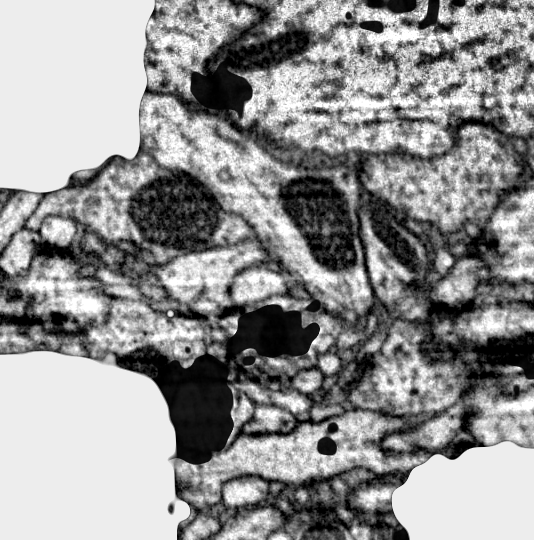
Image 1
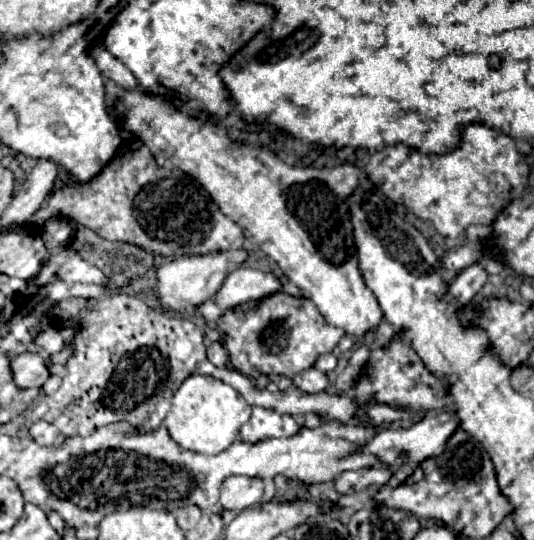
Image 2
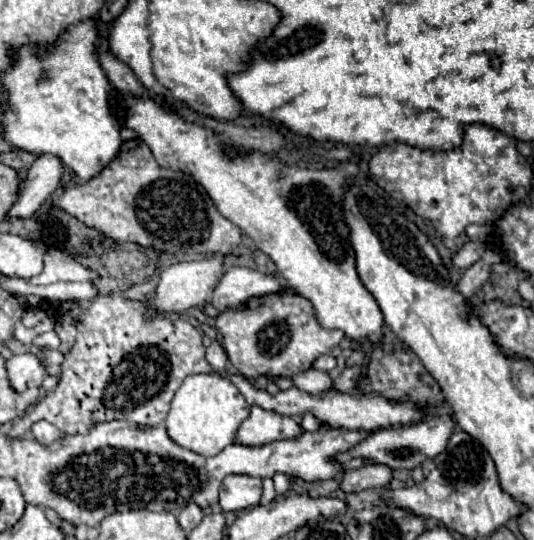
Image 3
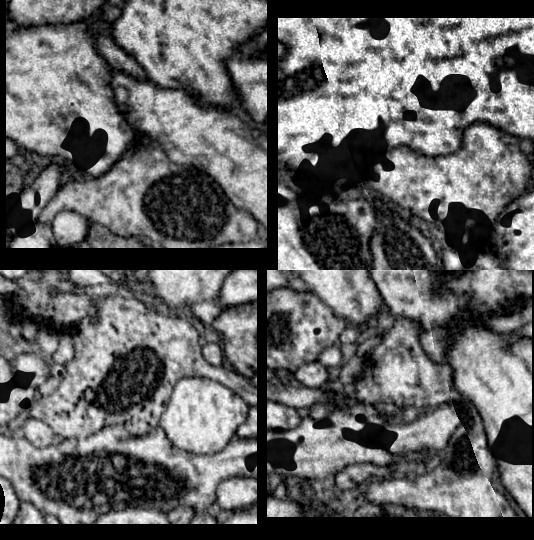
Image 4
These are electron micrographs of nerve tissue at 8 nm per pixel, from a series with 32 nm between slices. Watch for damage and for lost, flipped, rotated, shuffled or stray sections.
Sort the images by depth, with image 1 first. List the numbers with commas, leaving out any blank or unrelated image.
1, 4, 2, 3

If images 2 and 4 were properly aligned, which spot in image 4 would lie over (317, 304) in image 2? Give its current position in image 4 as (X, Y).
(320, 298)

